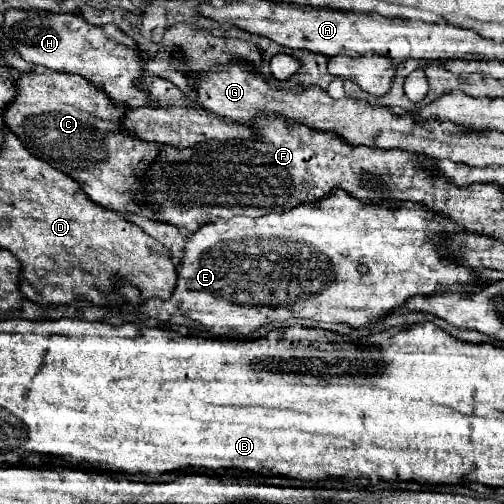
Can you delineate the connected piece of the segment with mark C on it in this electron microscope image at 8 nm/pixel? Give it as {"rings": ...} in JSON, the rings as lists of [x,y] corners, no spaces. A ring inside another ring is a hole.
{"rings":[[[29,72],[17,84],[19,94],[7,108],[5,122],[21,142],[25,140],[31,154],[79,182],[81,190],[99,206],[117,212],[127,212],[129,204],[145,206],[141,200],[133,200],[133,194],[143,190],[143,178],[159,154],[159,146],[125,134],[125,104],[111,102],[99,86],[77,74]]]}

